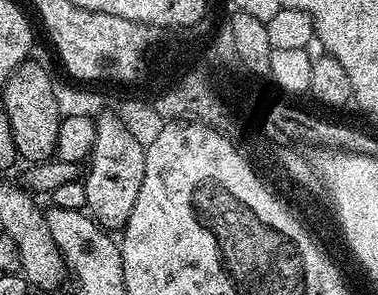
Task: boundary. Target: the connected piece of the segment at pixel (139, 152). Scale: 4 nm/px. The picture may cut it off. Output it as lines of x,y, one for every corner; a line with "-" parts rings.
102,111
97,114
95,120
97,130
95,147
91,154
93,166
88,166
83,177
87,191
87,209
102,229
120,231
124,229
131,215
131,207
135,207
139,187
143,187
146,148
140,145
134,135
131,135
116,112

